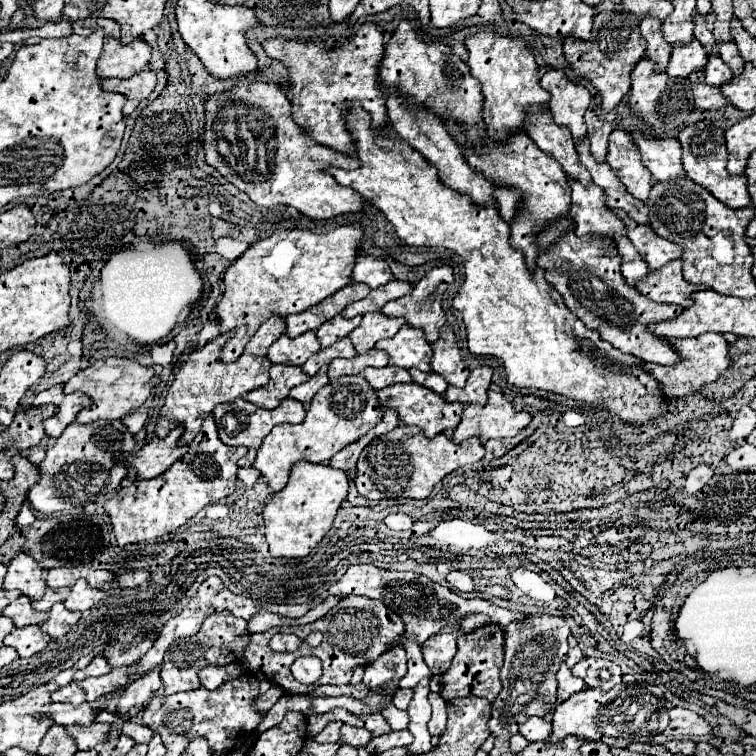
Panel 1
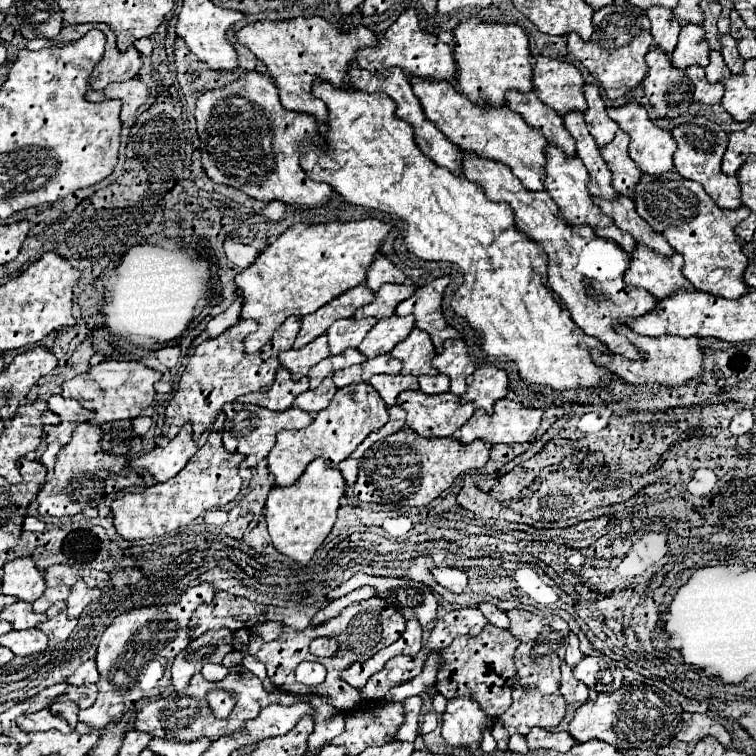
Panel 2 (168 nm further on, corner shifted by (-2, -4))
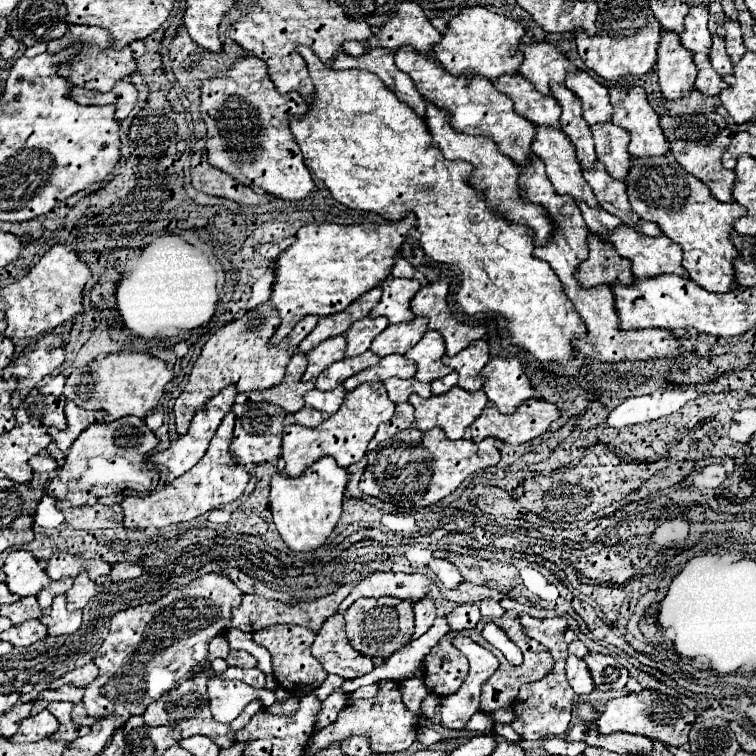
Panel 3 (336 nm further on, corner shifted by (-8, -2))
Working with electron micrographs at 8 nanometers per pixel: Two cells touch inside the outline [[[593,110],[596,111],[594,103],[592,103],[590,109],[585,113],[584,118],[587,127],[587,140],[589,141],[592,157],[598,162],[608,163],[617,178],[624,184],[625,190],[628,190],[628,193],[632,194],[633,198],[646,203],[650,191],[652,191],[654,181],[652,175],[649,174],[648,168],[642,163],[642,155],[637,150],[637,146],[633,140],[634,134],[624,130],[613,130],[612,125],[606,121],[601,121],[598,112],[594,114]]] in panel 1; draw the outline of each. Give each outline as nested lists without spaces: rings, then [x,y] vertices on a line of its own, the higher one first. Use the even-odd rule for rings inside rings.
[[[592,103],[590,109],[585,113],[584,121],[587,127],[587,140],[592,157],[598,162],[605,162],[609,146],[609,136],[613,132],[612,125],[601,121],[600,116],[594,114],[596,105]]]
[[[613,130],[605,163],[610,165],[625,190],[641,202],[646,203],[654,183],[648,168],[642,163],[642,155],[633,140],[634,134],[624,130]]]

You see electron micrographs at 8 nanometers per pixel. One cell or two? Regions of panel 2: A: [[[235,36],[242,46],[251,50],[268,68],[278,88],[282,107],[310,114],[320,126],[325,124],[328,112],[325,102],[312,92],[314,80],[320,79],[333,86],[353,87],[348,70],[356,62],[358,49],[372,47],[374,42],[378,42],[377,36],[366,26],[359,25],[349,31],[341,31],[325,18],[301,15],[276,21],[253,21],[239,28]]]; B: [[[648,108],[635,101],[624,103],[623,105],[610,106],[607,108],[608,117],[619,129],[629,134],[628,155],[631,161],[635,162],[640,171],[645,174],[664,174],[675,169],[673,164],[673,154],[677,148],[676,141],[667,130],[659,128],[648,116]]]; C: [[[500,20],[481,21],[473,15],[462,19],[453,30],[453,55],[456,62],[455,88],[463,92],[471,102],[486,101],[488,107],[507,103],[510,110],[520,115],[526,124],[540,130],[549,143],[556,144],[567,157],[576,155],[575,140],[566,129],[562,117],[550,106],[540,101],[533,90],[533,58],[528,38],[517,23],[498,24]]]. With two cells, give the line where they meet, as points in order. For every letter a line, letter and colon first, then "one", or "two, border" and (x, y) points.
A: one
B: one
C: two, border (532, 90), (520, 91), (512, 88), (505, 94), (505, 102)

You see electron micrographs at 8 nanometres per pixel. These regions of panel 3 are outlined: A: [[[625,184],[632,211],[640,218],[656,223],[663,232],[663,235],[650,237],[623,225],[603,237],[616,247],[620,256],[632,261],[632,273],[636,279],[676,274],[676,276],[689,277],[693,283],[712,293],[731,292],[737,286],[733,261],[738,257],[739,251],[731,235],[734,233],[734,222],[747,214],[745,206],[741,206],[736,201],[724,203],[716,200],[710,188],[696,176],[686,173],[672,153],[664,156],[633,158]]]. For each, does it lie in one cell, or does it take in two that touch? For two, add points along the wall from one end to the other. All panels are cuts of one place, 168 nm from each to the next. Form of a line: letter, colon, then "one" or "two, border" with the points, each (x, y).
A: two, border (663, 235), (672, 239), (681, 248), (681, 264), (687, 276)

